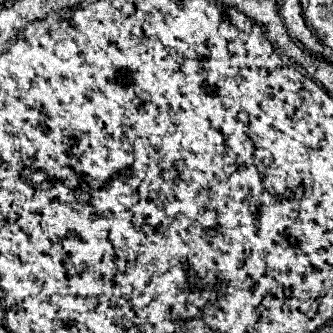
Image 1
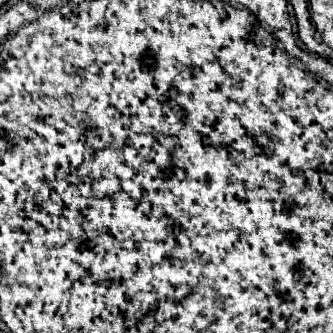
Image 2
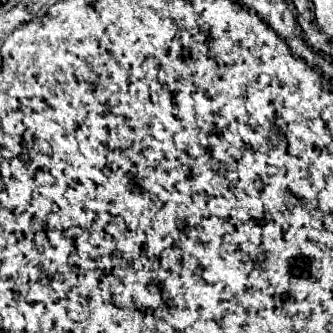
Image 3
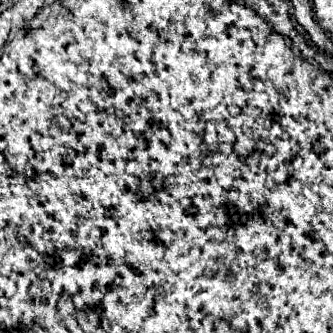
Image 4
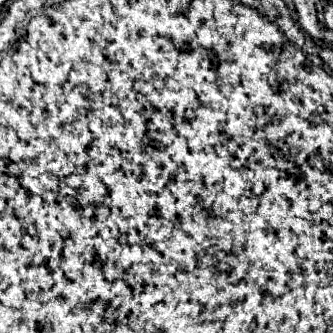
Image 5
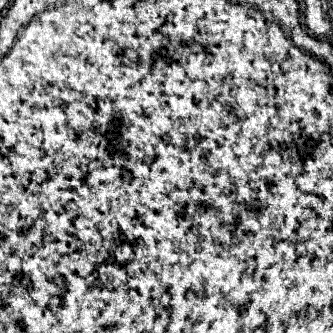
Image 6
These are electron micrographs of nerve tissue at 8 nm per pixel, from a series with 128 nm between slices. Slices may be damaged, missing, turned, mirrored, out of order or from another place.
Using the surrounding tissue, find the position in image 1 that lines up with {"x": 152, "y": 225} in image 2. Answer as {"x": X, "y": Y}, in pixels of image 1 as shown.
{"x": 152, "y": 225}

